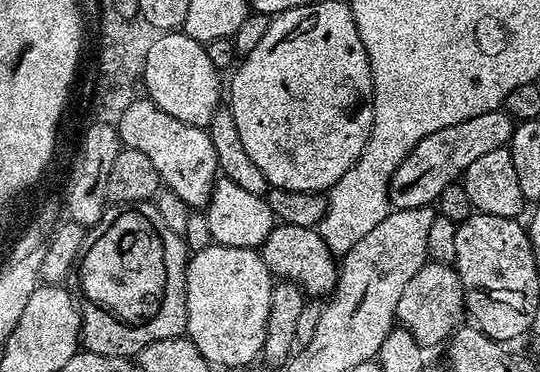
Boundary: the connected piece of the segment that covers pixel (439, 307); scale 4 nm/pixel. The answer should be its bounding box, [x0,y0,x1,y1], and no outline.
[396,262,465,349]

